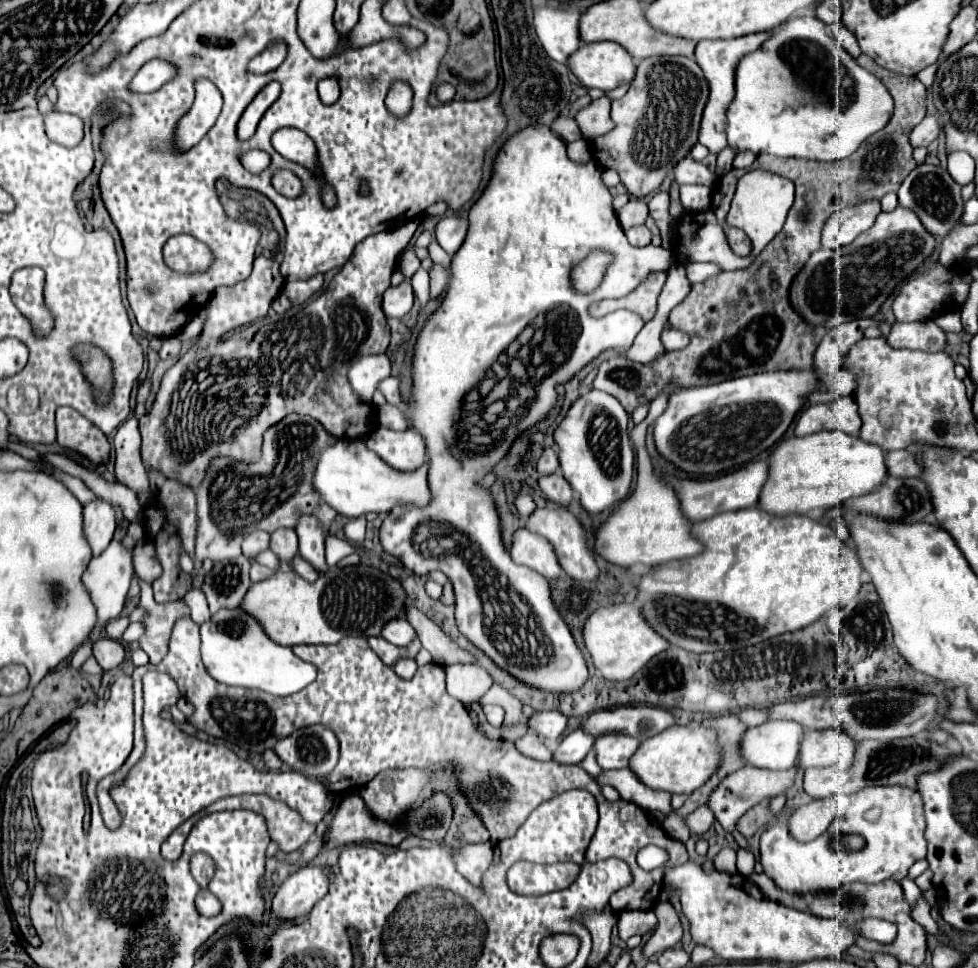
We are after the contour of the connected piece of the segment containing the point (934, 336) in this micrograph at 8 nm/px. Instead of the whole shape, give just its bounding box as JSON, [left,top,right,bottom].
[886,319,946,351]

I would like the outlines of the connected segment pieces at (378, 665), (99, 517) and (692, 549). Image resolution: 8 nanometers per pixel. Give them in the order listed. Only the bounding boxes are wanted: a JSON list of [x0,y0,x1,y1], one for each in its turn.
[[96,617,688,911],[84,499,116,557],[594,447,702,567]]

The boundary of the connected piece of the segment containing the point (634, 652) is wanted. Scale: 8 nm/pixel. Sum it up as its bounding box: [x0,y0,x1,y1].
[582,603,670,681]

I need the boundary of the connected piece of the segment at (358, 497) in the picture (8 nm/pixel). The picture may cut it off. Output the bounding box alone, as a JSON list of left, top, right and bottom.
[314,439,432,517]

